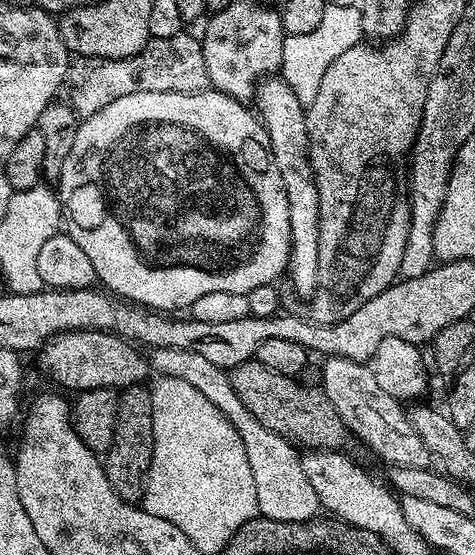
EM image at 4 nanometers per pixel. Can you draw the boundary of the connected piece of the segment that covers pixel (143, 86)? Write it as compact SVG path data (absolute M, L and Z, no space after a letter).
M181 30L174 38L149 39L148 45L130 58L73 55L68 61L66 100L76 115L83 118L106 110L110 102L118 102L118 98L126 98L126 94L190 94L203 92L209 85L210 74L206 74L200 40L192 37L188 30Z

